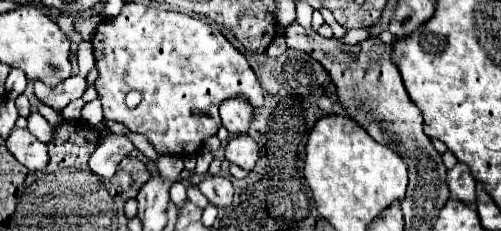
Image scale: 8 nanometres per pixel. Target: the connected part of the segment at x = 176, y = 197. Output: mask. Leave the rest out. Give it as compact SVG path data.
M175 182L171 186L171 202L177 206L177 210L183 208L183 204L187 202L187 194L185 194L185 186L181 182Z

